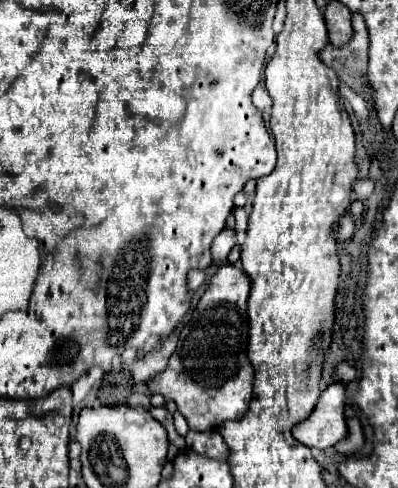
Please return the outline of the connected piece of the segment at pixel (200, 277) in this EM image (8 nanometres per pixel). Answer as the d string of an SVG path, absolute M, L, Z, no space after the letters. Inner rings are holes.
M194 269L194 271L190 271L190 273L188 273L188 277L186 277L186 285L188 285L188 289L190 289L190 291L196 291L196 289L204 283L204 279L206 279L206 273L204 273L204 271Z

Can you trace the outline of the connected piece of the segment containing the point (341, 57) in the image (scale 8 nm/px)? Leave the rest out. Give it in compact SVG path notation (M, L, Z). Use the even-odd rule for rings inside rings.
M352 13L352 27L354 37L350 43L335 47L328 44L318 53L318 57L328 65L334 67L338 79L356 89L366 101L370 101L370 89L364 85L364 71L368 65L368 31L364 19L358 13Z

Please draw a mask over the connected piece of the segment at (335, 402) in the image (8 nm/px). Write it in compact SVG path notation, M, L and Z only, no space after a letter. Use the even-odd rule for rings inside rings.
M332 383L326 391L322 391L314 411L296 427L292 427L296 441L316 449L334 447L346 437L346 433L344 383Z

